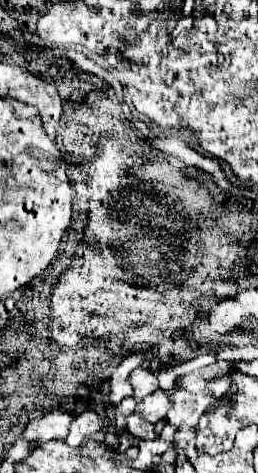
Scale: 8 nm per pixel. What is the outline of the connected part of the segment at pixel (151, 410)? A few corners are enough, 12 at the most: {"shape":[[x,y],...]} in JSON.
{"shape":[[153,391],[137,403],[135,413],[149,423],[157,423],[171,407],[169,397],[179,391]]}

